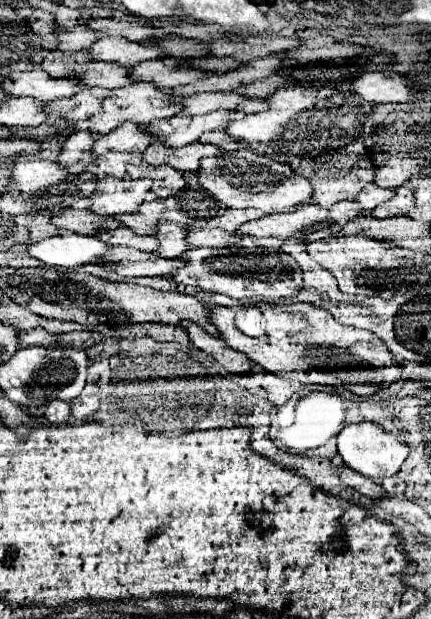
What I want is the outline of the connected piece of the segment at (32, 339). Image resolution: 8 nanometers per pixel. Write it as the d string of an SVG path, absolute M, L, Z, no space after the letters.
M34 327L34 329L28 329L28 331L20 331L20 347L28 347L28 345L48 347L54 341L56 341L56 335L48 333L42 327Z

